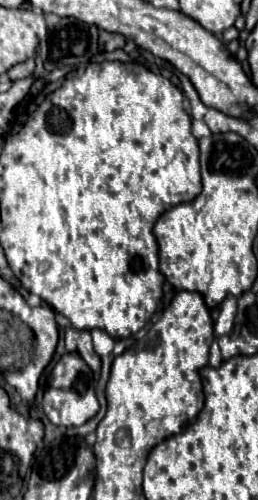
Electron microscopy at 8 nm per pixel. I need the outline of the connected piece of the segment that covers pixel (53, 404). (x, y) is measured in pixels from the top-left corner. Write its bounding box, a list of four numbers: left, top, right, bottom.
[44,353,98,425]

